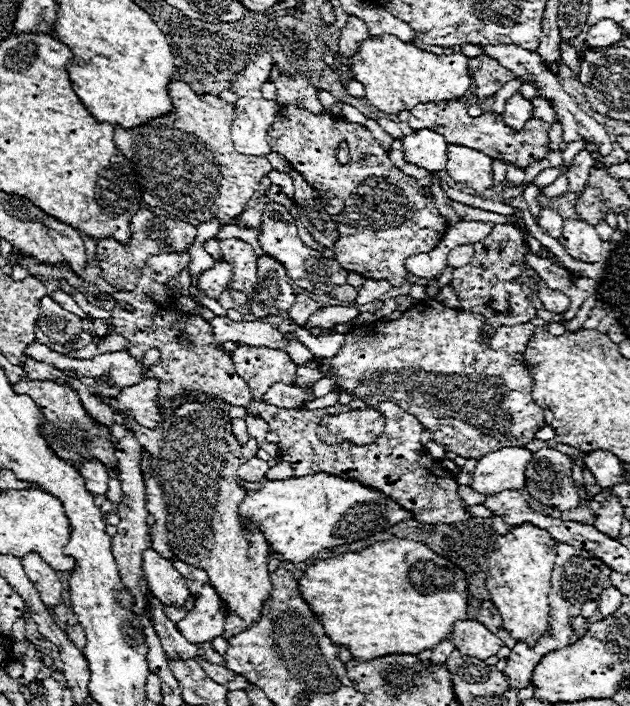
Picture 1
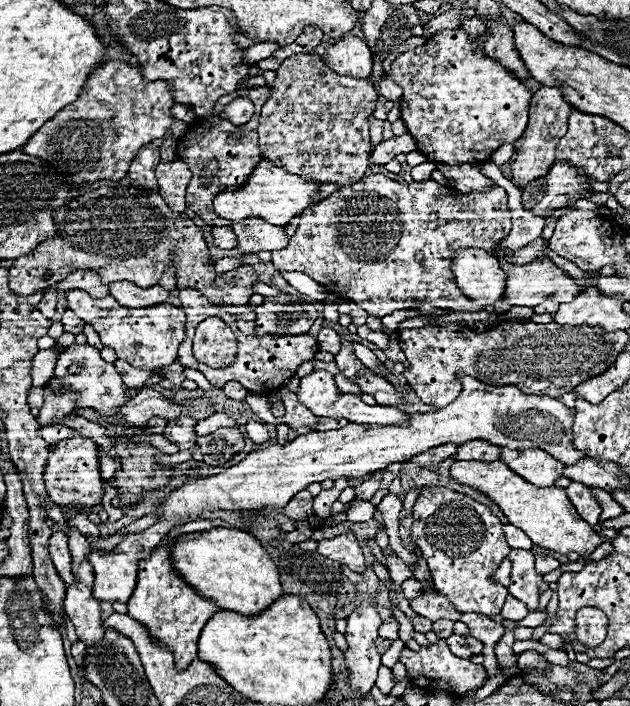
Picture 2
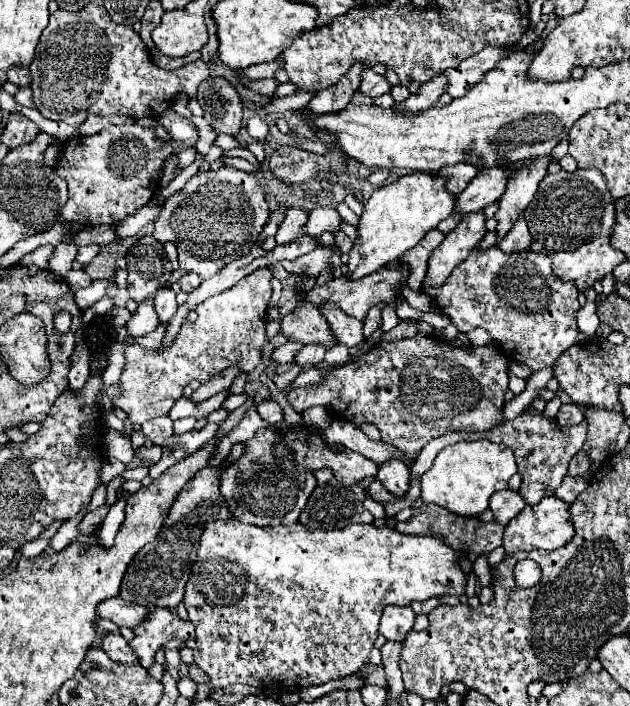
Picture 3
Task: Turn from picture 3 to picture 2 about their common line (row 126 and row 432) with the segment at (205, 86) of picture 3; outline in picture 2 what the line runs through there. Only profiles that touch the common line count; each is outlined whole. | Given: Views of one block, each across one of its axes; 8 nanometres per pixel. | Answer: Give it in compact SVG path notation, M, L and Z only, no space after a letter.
M218 428L208 436L200 436L198 446L208 466L222 466L244 448L244 438L238 428Z

